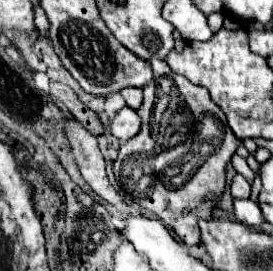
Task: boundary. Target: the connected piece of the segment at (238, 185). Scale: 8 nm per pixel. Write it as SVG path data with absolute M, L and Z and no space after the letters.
M236 175L232 179L232 197L240 197L240 199L250 197L250 183L242 175Z

